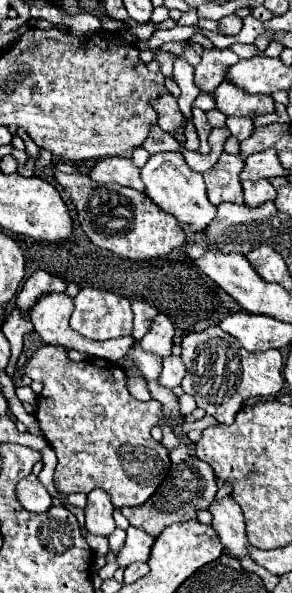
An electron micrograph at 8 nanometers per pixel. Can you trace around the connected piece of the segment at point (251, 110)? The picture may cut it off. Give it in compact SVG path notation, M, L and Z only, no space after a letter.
M223 81L217 87L215 99L217 99L217 109L227 117L231 115L257 117L275 111L275 99L271 95L251 95L233 85L231 81Z

